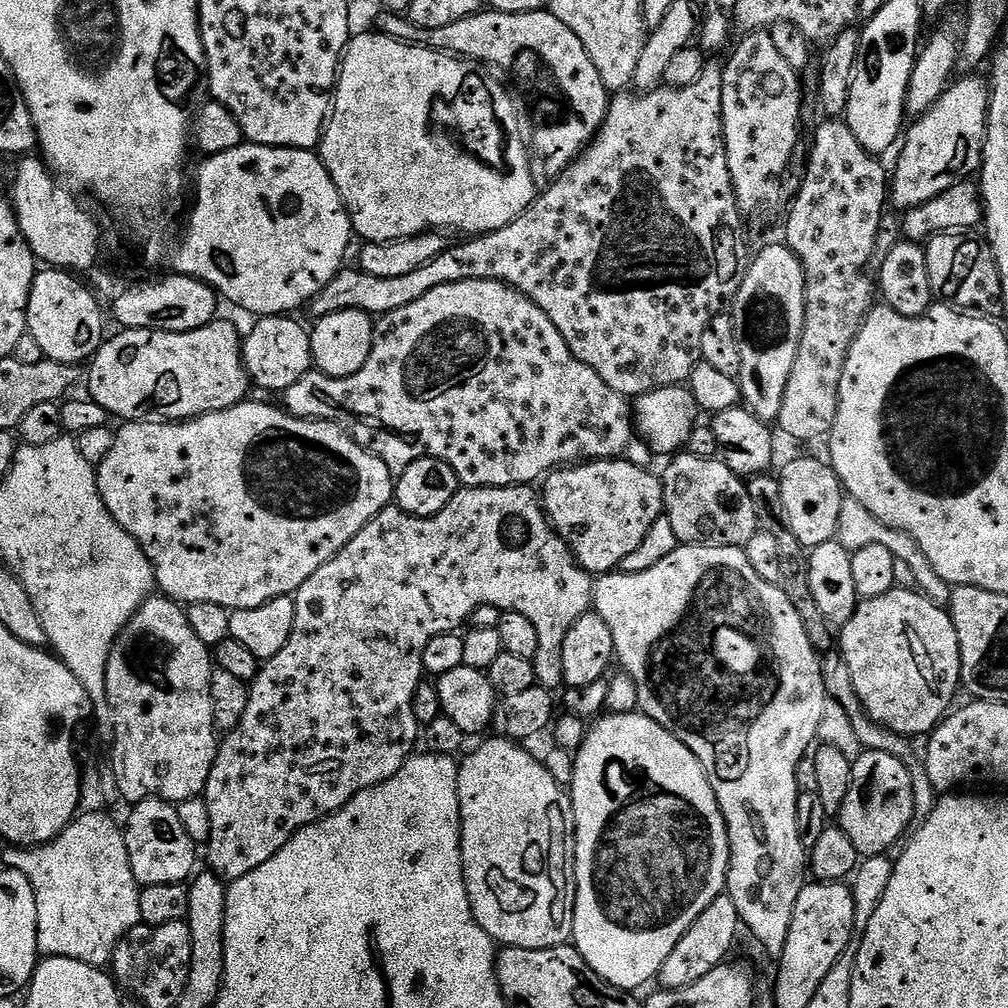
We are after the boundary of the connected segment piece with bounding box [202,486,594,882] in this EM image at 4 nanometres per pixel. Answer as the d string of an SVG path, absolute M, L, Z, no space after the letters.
M531 487L522 488L466 488L450 498L446 510L433 516L410 516L401 508L389 506L383 508L368 525L360 531L344 549L336 555L318 574L312 574L294 594L296 609L294 610L294 630L290 634L290 642L270 660L263 661L259 674L250 685L246 714L242 714L242 722L233 732L227 733L219 741L216 760L212 763L210 778L204 787L202 798L206 801L206 810L210 810L210 838L206 845L208 851L207 867L225 882L231 882L250 874L250 870L258 870L262 862L270 862L286 842L298 829L308 824L316 824L326 816L346 806L358 793L368 788L376 788L384 784L413 755L416 744L418 725L414 718L412 699L422 683L424 671L424 651L430 642L439 636L447 636L460 630L472 619L474 610L484 606L497 608L501 614L517 612L522 618L533 624L538 634L538 654L532 661L536 671L536 683L545 690L565 687L562 674L562 646L566 642L566 634L570 634L570 626L578 622L578 618L589 615L592 608L593 577L581 568L580 563L572 557L572 551L566 546L560 535L552 529L548 515L539 495L532 493Z

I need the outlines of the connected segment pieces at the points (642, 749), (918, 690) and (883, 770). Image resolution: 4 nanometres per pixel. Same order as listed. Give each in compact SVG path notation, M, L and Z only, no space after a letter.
M639 711L631 712L630 714L622 714L621 716L604 714L592 725L587 729L584 742L575 753L574 759L576 765L574 766L574 774L572 775L572 782L570 785L570 815L574 821L574 855L576 858L576 909L574 910L574 922L572 923L572 940L574 941L574 946L582 954L582 958L585 962L587 962L588 965L591 966L606 982L610 982L619 988L637 990L636 988L642 987L643 984L650 983L651 980L653 983L653 981L659 977L662 962L666 962L666 958L670 958L670 950L674 950L674 946L678 946L682 934L686 934L686 930L689 926L708 909L710 902L714 902L714 898L718 898L725 891L728 882L728 859L730 858L728 831L726 830L726 822L722 818L722 810L718 806L718 798L714 794L714 790L708 781L708 775L704 773L704 768L698 762L698 758L681 742L681 740L679 740L679 738L672 736L662 727L662 725L656 724L649 716L643 715Z
M899 586L891 592L882 594L877 600L860 600L856 606L856 612L838 632L838 651L844 657L846 666L850 670L850 682L854 684L857 698L860 699L860 707L863 715L868 715L876 724L881 724L888 732L896 736L921 736L927 737L932 729L948 715L953 707L952 699L956 696L956 688L961 687L960 682L960 647L958 646L958 630L954 630L954 622L947 611L944 612L936 604L931 604L924 596L919 596L919 591L901 588Z
M864 750L853 763L852 781L838 813L838 827L861 857L883 856L889 851L887 848L901 843L900 835L909 831L908 823L915 808L916 792L907 766L892 752Z

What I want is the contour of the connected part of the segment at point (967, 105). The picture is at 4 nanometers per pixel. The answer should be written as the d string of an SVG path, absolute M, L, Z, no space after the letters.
M976 74L965 76L965 80L957 79L949 86L933 108L919 117L912 129L907 129L896 172L894 168L890 176L891 207L917 208L977 175L984 158L984 135L988 133L990 88Z

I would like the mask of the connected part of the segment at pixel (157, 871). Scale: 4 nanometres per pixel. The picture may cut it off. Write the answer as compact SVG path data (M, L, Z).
M149 798L139 801L133 808L136 809L129 814L128 825L124 824L122 829L130 858L130 870L134 870L137 884L166 886L185 883L197 871L198 846L190 838L190 834L186 834L177 805Z

